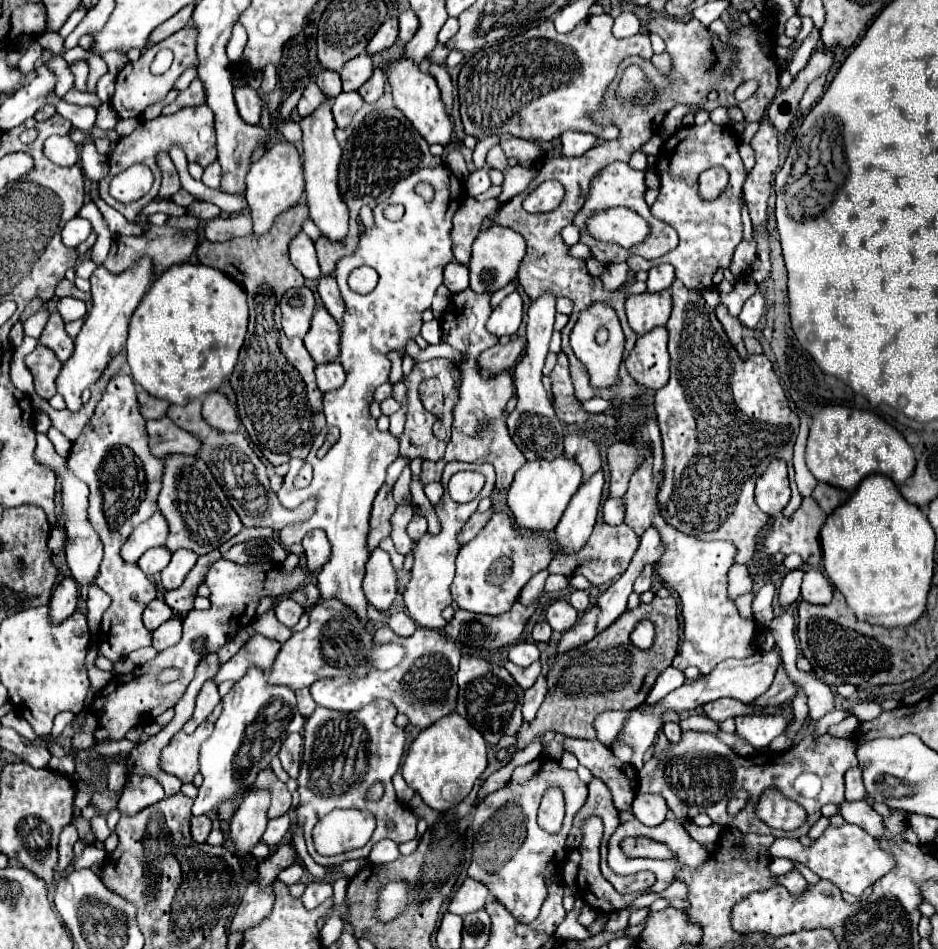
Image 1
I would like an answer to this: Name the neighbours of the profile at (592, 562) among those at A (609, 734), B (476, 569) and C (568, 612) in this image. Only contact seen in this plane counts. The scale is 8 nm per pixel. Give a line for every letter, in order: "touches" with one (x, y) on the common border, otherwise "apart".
A: apart
B: touches (551, 560)
C: apart

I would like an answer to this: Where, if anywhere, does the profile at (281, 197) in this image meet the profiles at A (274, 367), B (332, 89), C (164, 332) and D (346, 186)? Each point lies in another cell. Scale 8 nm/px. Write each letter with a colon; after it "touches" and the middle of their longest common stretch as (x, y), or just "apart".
A: touches (275, 219)
B: apart
C: apart
D: apart

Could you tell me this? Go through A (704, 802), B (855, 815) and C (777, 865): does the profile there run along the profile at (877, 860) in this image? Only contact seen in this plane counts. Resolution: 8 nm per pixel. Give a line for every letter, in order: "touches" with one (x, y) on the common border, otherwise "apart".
A: touches (786, 837)
B: touches (865, 830)
C: touches (784, 857)

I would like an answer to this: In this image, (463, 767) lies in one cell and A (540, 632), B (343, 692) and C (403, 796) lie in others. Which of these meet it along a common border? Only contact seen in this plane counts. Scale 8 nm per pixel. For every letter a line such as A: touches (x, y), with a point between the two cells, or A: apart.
A: apart
B: touches (436, 722)
C: touches (407, 782)

